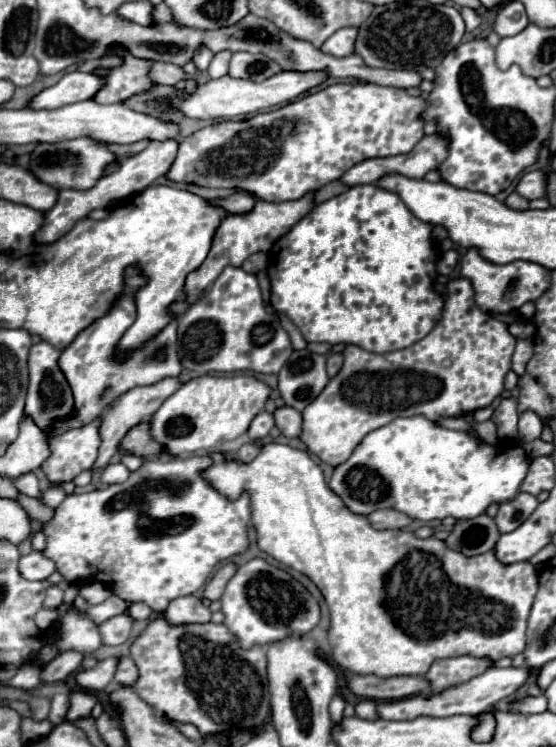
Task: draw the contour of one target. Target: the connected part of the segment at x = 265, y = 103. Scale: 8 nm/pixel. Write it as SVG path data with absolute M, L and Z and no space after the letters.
M283 70L261 84L223 76L219 80L207 80L205 84L199 86L199 90L193 96L179 98L175 104L185 116L191 116L191 118L235 118L241 114L251 114L257 110L265 110L265 108L295 100L297 96L305 94L309 88L319 86L325 80L327 80L327 74L295 74L293 70Z

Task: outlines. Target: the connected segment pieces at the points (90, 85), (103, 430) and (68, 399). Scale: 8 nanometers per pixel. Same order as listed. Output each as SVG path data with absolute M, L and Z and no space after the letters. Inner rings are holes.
M69 72L65 74L57 84L41 90L37 96L33 96L27 102L27 108L33 110L57 110L67 104L83 102L95 96L95 92L101 88L103 78L95 74L83 74L83 72Z
M165 378L153 386L143 386L143 388L133 388L129 390L127 394L119 396L113 406L109 406L107 410L103 410L101 414L101 426L99 426L99 436L101 436L101 446L99 446L99 454L97 454L97 460L95 460L95 466L91 470L103 470L111 456L117 452L117 446L121 442L121 438L127 434L129 428L137 426L139 422L145 422L153 416L153 412L163 404L165 398L169 398L177 388L179 388L179 380L177 378Z
M39 342L29 350L29 390L25 402L25 414L35 420L39 428L47 428L55 418L63 418L73 412L73 396L71 388L57 366L59 350L53 348L49 342Z

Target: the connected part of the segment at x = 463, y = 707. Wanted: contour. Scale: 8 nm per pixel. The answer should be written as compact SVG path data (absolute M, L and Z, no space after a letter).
M491 668L479 678L471 678L471 682L463 682L459 686L451 686L439 694L419 694L413 698L403 698L403 700L393 700L393 702L379 702L377 712L383 720L411 720L419 716L433 716L433 718L447 718L455 714L481 714L491 710L495 704L501 700L513 696L513 692L529 678L527 668Z

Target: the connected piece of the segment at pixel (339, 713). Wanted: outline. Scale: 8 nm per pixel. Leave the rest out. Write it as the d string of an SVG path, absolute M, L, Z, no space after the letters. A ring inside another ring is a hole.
M337 694L335 698L333 698L333 702L331 702L331 718L333 718L333 722L339 726L339 722L343 720L343 710L345 710L345 706L347 706L347 700L341 696L341 694Z

